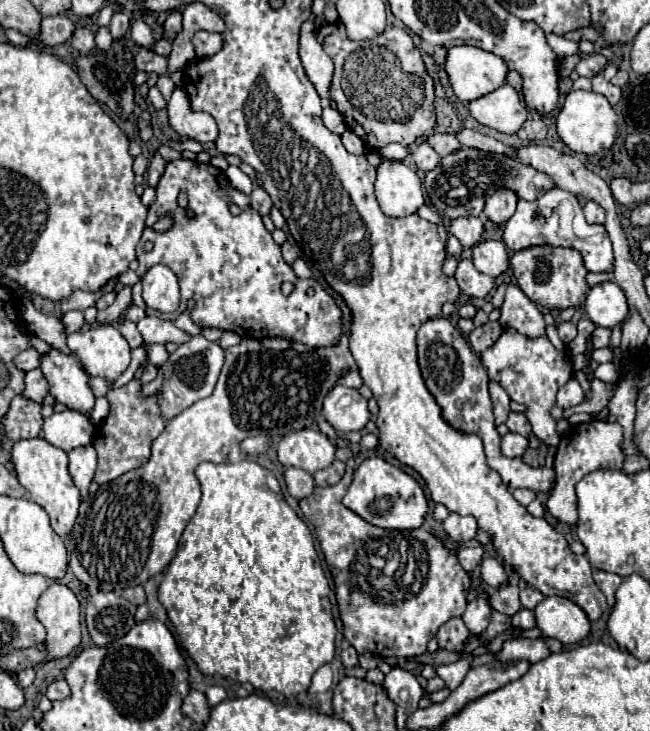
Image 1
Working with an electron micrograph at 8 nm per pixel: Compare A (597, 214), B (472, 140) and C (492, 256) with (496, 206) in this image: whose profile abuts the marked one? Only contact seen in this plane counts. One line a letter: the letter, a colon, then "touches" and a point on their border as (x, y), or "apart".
A: apart
B: apart
C: apart

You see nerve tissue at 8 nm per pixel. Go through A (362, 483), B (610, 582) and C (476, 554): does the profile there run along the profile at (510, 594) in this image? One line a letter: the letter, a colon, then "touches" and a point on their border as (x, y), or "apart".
A: apart
B: apart
C: apart

